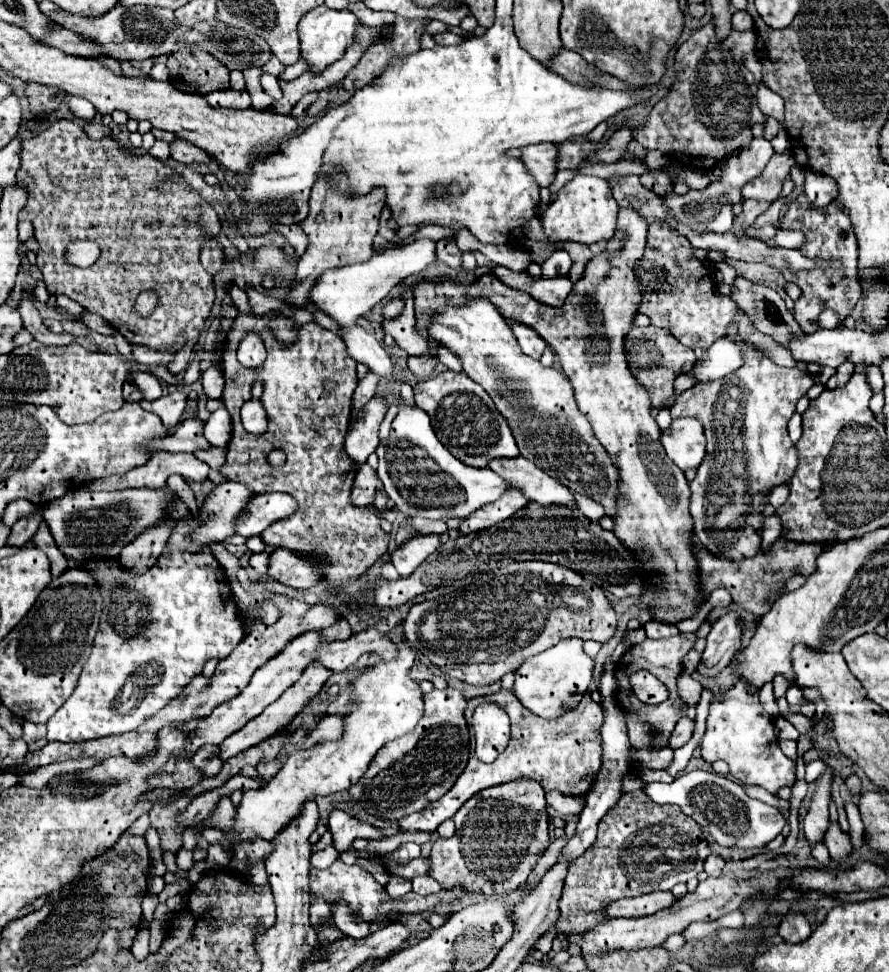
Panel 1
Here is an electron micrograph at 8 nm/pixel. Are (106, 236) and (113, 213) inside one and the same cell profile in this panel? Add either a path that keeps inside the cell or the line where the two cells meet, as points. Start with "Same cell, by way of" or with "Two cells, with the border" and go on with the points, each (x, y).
Same cell, by way of (112, 231)

